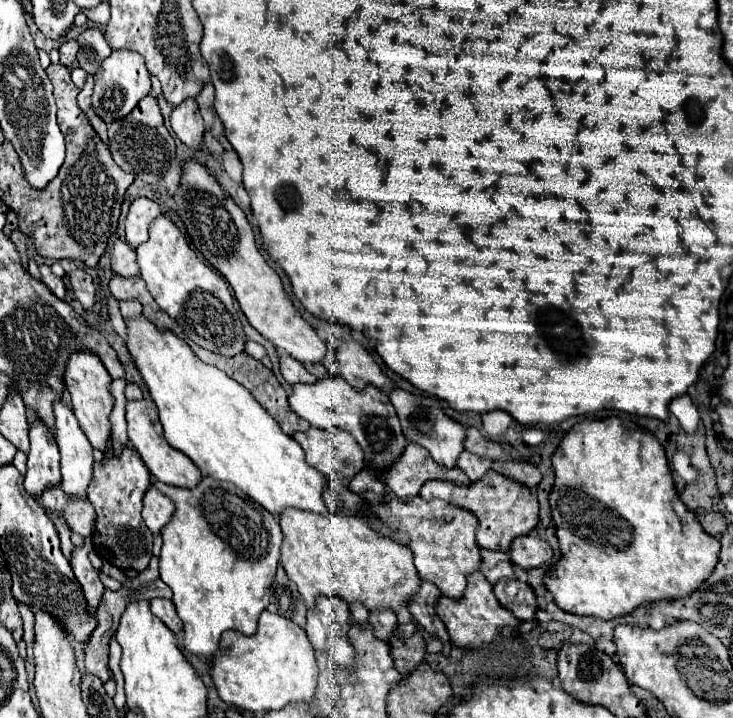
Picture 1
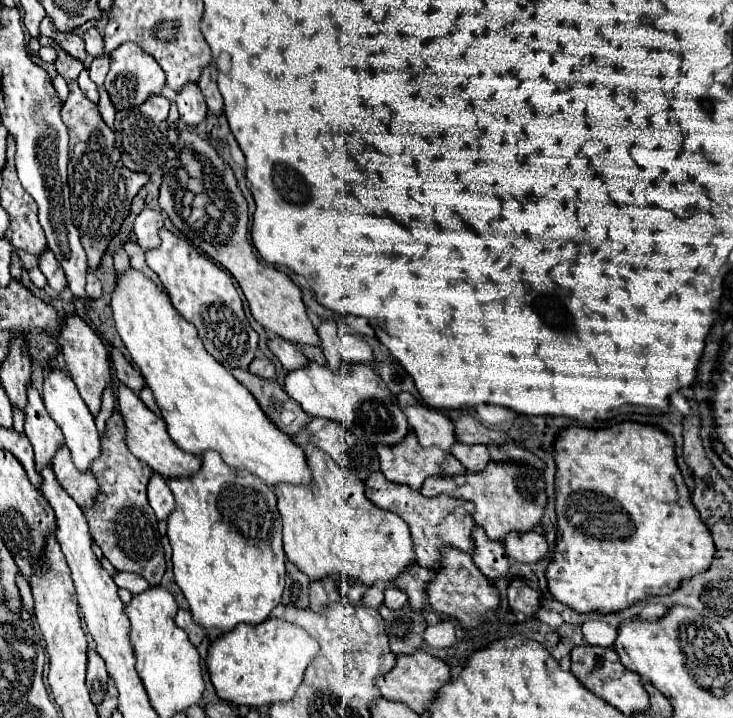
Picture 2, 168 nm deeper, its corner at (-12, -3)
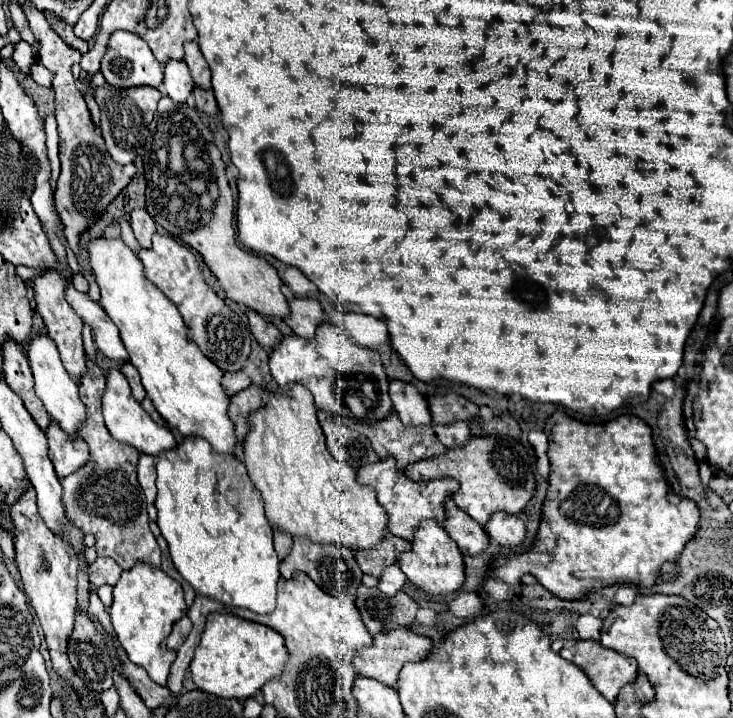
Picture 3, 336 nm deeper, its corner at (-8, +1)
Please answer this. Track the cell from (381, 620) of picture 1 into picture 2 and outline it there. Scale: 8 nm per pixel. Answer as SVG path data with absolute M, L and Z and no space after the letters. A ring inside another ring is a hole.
M388 588L388 590L386 590L386 600L384 600L384 604L386 604L388 608L400 610L400 608L404 608L404 606L408 604L408 596L404 596L404 592L402 592L400 588Z

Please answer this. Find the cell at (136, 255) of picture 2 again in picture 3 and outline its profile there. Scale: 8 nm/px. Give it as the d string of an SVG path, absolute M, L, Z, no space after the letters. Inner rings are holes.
M120 220L120 228L122 228L122 242L124 244L130 244L130 248L134 250L134 254L138 254L140 252L140 244L138 244L138 240L134 238L134 232L132 232L132 228L130 228L130 224L128 224L128 220Z

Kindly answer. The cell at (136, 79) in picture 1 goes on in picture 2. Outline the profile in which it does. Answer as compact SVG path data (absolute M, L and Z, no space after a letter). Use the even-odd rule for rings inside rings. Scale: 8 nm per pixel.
M124 42L110 54L110 72L106 76L104 86L118 110L140 106L148 96L160 94L164 84L166 84L166 78L160 64L134 42Z

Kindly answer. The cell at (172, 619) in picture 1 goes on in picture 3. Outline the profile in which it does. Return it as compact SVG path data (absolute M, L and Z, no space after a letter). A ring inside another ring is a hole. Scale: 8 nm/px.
M182 616L182 620L176 620L176 622L174 622L174 628L172 628L170 636L166 638L166 646L168 646L170 650L178 650L178 648L184 644L186 636L190 634L190 630L192 630L190 618L188 618L188 616Z

